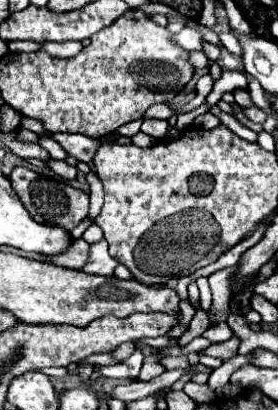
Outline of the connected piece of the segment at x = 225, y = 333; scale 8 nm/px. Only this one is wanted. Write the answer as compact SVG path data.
M226 322L213 324L203 334L203 337L209 339L212 343L227 341L233 336L233 333Z

